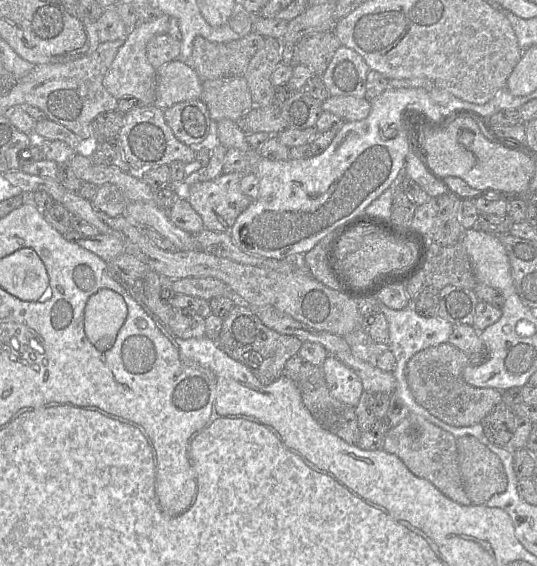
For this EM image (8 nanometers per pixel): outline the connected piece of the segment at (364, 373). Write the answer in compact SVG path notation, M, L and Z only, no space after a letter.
M350 350L333 355L360 378L366 393L392 394L396 388L393 373L382 371L358 358Z

